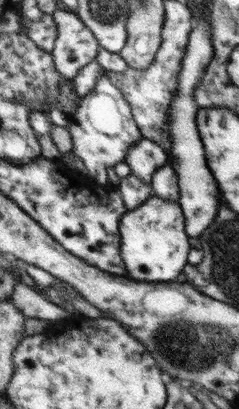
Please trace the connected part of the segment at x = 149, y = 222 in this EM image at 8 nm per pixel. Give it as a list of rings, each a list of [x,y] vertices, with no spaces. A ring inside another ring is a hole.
[[[152,195],[147,201],[144,201],[136,210],[126,211],[120,220],[120,254],[127,265],[127,277],[143,282],[172,282],[180,273],[182,267],[186,267],[186,257],[188,251],[192,249],[188,241],[186,230],[186,217],[179,203],[167,201],[162,197]]]

